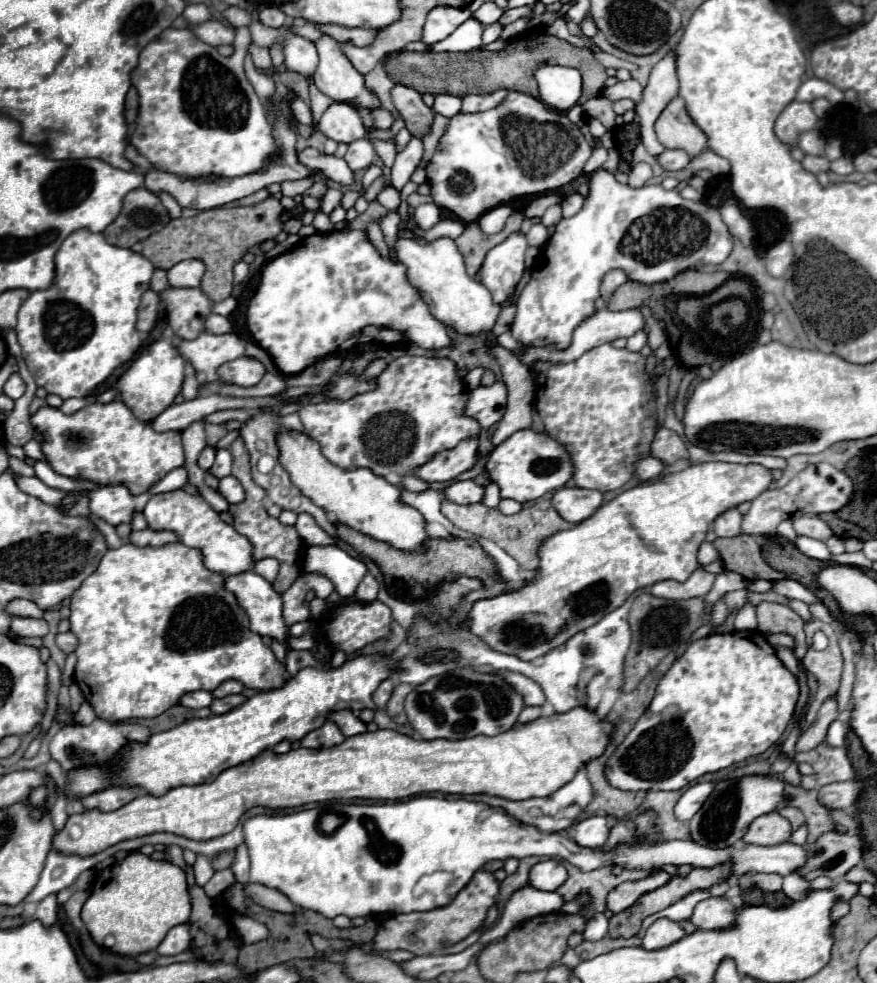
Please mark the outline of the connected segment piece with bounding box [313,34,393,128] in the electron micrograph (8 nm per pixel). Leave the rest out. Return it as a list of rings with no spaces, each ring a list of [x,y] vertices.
[[[323,34],[323,36],[321,36],[319,40],[315,40],[313,44],[315,44],[317,52],[319,52],[319,64],[317,64],[315,74],[313,74],[317,88],[319,88],[323,94],[331,96],[333,100],[353,100],[353,102],[355,102],[355,108],[367,108],[367,110],[371,110],[375,128],[389,128],[389,126],[393,124],[391,114],[389,114],[387,110],[383,110],[383,108],[379,106],[379,100],[367,90],[367,86],[365,86],[365,76],[359,74],[359,72],[353,68],[353,64],[349,62],[349,58],[347,58],[345,52],[341,50],[341,46],[339,46],[331,36],[327,36],[327,34]]]

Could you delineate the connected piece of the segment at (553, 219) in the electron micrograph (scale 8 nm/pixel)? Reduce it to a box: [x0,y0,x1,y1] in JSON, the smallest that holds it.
[541,206,563,228]

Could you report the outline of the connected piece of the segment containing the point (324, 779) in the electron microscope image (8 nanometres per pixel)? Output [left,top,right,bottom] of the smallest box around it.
[53,708,613,856]

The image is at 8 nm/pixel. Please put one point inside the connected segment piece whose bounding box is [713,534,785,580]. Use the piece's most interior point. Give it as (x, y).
(742, 554)

